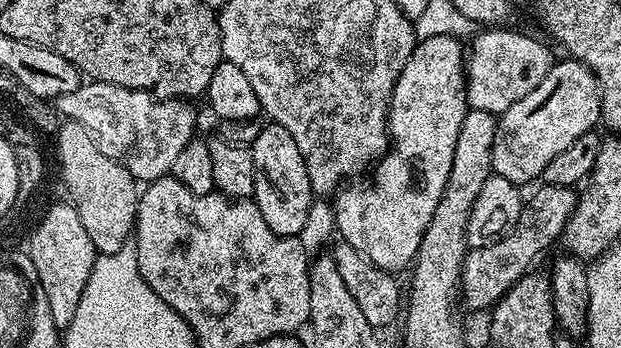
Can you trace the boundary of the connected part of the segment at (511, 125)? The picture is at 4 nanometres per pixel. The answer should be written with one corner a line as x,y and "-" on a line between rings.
562,60
552,64
547,77
525,99
517,99
513,107
498,114
491,164
494,176
509,179
520,187
526,186
526,181
538,182
545,167
549,167
549,159
600,124
599,81
581,62

